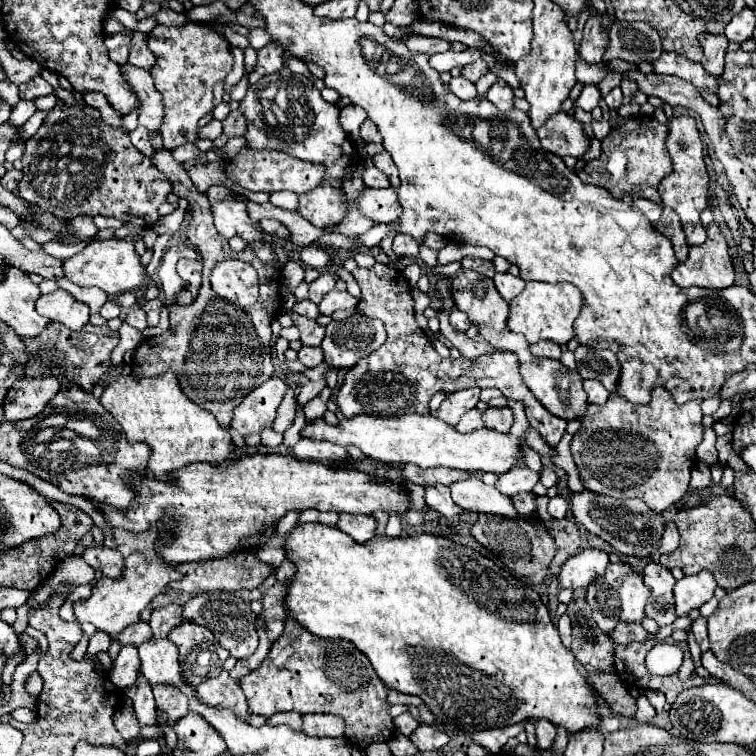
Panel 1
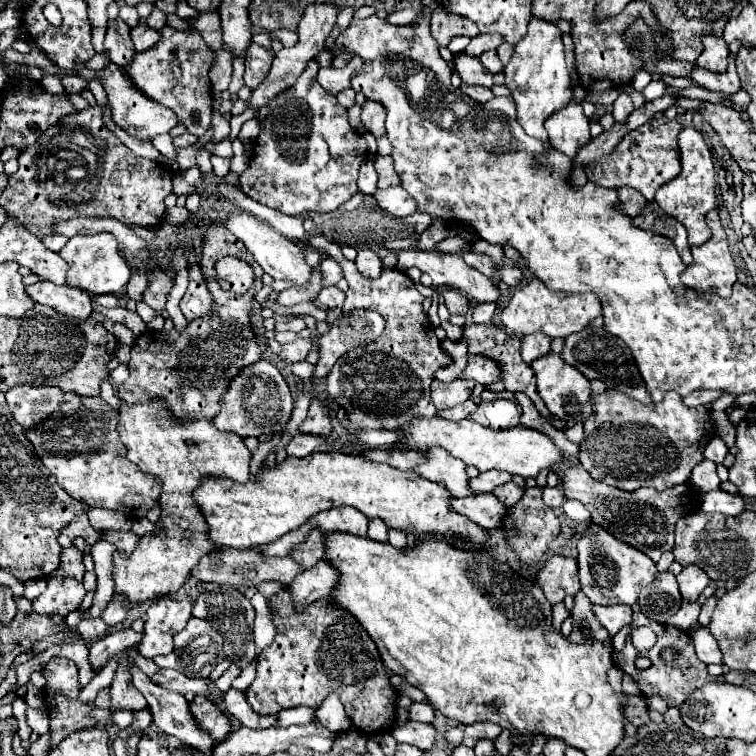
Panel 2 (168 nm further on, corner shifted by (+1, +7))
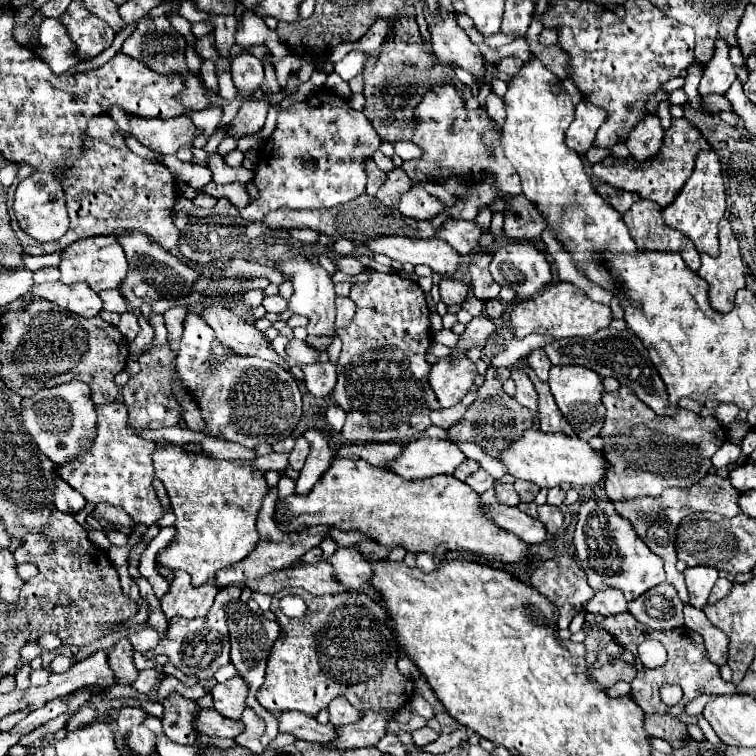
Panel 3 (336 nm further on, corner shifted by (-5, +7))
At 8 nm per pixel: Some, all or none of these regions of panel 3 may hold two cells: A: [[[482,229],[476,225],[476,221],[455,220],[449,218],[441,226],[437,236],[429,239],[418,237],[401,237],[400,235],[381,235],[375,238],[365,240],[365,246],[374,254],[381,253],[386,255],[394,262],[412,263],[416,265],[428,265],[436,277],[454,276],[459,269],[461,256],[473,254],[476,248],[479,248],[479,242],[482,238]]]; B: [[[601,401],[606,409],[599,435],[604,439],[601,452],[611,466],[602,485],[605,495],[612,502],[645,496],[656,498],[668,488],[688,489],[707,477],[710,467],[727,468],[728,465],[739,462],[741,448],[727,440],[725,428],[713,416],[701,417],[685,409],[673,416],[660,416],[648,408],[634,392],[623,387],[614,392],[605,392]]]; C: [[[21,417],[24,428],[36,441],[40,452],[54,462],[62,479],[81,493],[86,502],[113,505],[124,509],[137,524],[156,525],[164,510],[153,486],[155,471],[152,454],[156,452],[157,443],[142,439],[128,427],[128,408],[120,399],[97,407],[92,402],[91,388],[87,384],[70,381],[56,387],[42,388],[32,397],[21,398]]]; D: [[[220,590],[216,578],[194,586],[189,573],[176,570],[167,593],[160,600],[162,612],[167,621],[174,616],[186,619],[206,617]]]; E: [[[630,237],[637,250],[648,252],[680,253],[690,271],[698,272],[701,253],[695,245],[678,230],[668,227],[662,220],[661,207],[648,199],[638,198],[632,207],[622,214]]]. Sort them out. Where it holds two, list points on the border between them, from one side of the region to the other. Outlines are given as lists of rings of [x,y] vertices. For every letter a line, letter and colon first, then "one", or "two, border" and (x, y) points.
A: two, border (437, 236), (445, 240), (461, 255)
B: two, border (726, 439), (711, 456), (710, 460), (713, 465)
C: two, border (95, 406), (98, 422), (95, 438), (90, 448), (79, 453), (67, 463), (56, 467)
D: one
E: one

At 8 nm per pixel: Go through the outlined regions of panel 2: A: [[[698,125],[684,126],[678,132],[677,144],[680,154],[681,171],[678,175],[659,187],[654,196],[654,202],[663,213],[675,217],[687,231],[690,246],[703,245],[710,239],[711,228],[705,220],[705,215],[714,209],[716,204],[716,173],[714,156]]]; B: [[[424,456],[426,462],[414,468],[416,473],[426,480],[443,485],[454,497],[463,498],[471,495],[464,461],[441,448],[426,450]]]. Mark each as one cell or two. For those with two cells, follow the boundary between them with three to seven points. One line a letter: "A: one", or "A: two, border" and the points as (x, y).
A: one
B: one

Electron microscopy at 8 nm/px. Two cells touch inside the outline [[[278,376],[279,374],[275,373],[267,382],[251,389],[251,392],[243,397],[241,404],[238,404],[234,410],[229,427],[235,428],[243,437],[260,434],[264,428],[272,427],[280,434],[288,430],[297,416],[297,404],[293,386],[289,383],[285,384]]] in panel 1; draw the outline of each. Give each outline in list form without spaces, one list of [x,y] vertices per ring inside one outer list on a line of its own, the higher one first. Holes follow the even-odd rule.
[[[275,373],[267,382],[251,389],[234,410],[229,427],[235,428],[241,436],[260,434],[264,428],[271,428],[277,409],[284,400],[289,383],[283,382]]]
[[[289,385],[288,391],[284,396],[282,404],[276,412],[276,418],[272,426],[275,432],[284,434],[286,430],[293,424],[297,416],[297,404],[294,396],[293,386]]]

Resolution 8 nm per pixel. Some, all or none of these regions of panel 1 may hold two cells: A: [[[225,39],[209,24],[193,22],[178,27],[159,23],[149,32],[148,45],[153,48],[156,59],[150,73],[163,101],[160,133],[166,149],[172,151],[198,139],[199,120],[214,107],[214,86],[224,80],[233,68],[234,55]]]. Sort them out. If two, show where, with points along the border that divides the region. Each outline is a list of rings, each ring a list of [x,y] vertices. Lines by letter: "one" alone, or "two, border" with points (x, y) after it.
A: one

